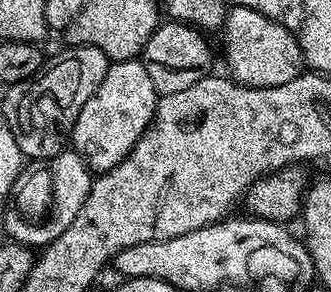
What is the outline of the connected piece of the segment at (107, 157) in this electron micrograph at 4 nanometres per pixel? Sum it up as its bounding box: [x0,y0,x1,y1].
[70,60,158,174]

